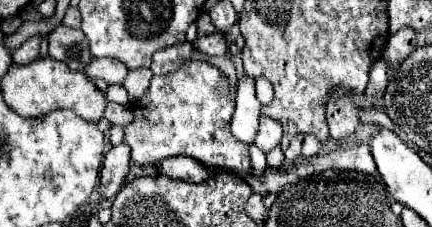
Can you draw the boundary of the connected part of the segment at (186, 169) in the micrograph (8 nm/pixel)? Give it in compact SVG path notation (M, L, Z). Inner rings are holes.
M174 156L174 158L164 158L164 160L156 162L154 166L156 166L158 174L162 174L162 176L168 176L168 178L182 178L182 180L190 180L190 182L204 182L204 178L208 178L210 174L214 174L214 172L206 170L206 168L204 168L202 164L198 164L196 160L192 160L192 158L186 158L186 156Z

